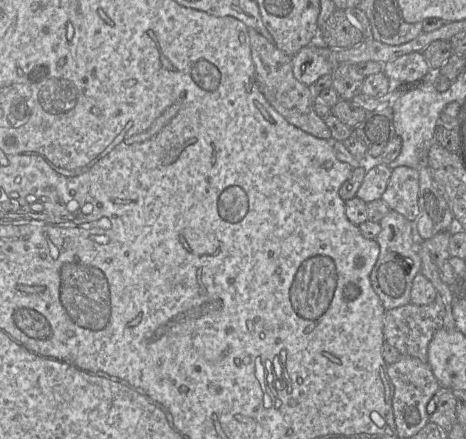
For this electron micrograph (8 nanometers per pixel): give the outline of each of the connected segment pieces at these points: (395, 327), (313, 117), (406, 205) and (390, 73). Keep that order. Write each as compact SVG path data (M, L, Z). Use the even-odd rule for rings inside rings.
M436 290L436 299L429 305L409 303L405 306L386 310L383 329L385 342L395 347L402 356L410 356L427 362L429 344L435 333L442 328L440 307L436 304L437 297Z
M248 28L248 30L256 82L271 106L290 124L304 132L321 139L331 139L330 129L313 108L314 93L310 87L298 81L293 74L292 56L280 50L273 41L269 41L255 29Z
M407 166L392 169L383 200L390 208L414 222L419 215L419 171Z
M421 52L403 55L383 65L382 71L395 85L410 83L427 78L431 68Z

